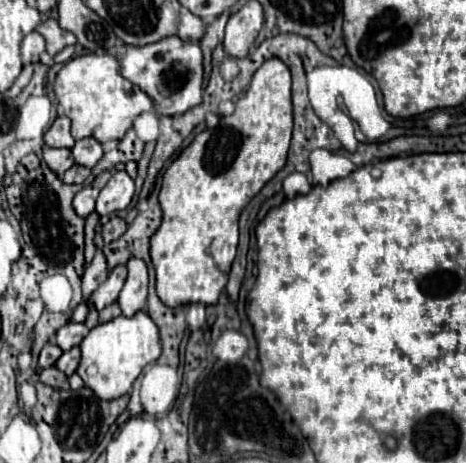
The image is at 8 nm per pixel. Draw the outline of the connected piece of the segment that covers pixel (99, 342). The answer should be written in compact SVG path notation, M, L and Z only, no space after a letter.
M140 311L134 317L120 315L108 323L96 325L84 337L80 349L82 359L76 373L82 377L84 385L92 389L100 399L110 401L126 395L142 369L160 357L160 335L148 313Z

